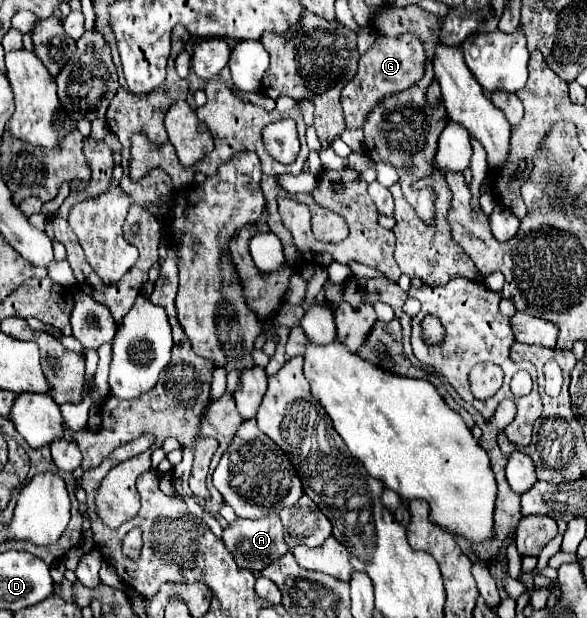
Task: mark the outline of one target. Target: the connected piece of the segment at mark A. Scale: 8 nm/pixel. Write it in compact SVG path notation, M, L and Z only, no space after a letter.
M278 515L260 517L260 519L240 519L238 517L236 521L228 523L228 527L222 531L222 539L224 539L226 549L234 555L234 561L242 569L250 569L250 571L262 571L266 565L270 565L272 561L276 561L288 551Z

